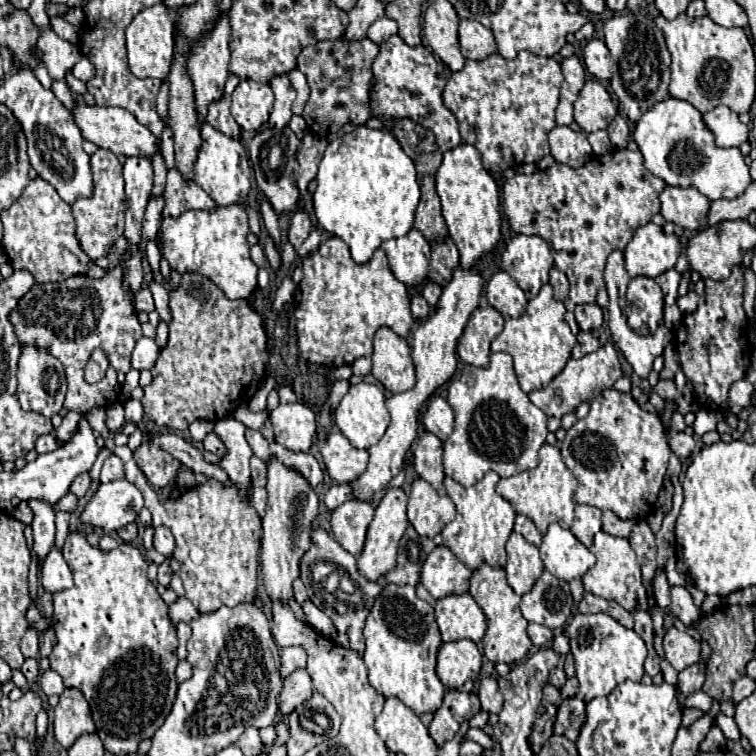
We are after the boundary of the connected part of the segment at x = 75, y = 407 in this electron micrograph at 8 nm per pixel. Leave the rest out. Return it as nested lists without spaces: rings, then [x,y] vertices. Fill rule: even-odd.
[[[129,249],[125,251],[125,255],[121,255],[119,265],[109,271],[107,277],[103,279],[93,279],[91,277],[69,277],[65,279],[61,285],[59,283],[41,283],[41,285],[33,285],[21,299],[19,305],[15,307],[15,311],[11,313],[11,323],[15,327],[15,333],[23,343],[33,343],[37,347],[47,349],[51,355],[55,355],[67,373],[67,397],[65,397],[65,409],[67,411],[79,411],[79,413],[87,413],[91,407],[99,405],[99,407],[109,407],[113,403],[119,401],[119,391],[125,379],[125,373],[131,369],[131,351],[137,343],[137,339],[141,337],[141,323],[137,321],[137,313],[133,307],[133,297],[121,287],[121,261],[125,261],[129,257]],[[95,349],[103,349],[107,353],[109,359],[109,369],[107,375],[99,381],[99,383],[87,383],[83,379],[85,375],[85,363],[91,359],[91,353]]]

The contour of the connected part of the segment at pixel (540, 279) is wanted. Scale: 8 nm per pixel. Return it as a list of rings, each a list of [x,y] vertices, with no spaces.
[[[515,235],[503,251],[503,271],[507,271],[527,297],[535,297],[549,281],[553,257],[547,241],[533,235]]]

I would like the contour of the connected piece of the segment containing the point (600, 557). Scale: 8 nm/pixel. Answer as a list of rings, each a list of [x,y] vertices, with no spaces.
[[[599,531],[595,535],[593,547],[589,551],[597,557],[597,563],[583,575],[585,591],[589,591],[589,593],[593,593],[597,597],[603,597],[603,599],[617,601],[627,611],[635,611],[639,601],[645,595],[645,587],[643,587],[641,565],[639,565],[637,557],[635,557],[635,551],[629,545],[629,541],[623,539],[623,537],[613,537],[609,533],[605,533],[605,531]]]

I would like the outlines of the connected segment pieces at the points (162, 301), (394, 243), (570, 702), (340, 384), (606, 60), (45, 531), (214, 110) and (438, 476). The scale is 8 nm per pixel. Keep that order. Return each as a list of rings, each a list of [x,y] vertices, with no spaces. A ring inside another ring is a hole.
[[[151,281],[149,285],[153,299],[155,299],[155,311],[159,313],[161,321],[169,323],[171,321],[171,309],[169,309],[169,291],[165,285],[161,285],[159,281]]]
[[[411,229],[403,237],[383,241],[381,249],[389,259],[393,275],[407,287],[419,285],[427,279],[431,247],[421,231]]]
[[[571,697],[571,699],[565,699],[557,711],[557,721],[563,725],[563,735],[569,739],[569,741],[575,741],[579,731],[581,731],[581,725],[585,721],[585,701],[579,699],[579,697]]]
[[[335,381],[335,385],[333,385],[331,391],[329,391],[329,399],[327,399],[327,405],[329,405],[331,413],[339,407],[339,401],[341,401],[343,395],[347,393],[347,389],[349,389],[349,381]]]
[[[591,39],[583,49],[583,61],[587,71],[595,75],[599,81],[611,79],[611,55],[603,41]]]
[[[29,501],[35,519],[31,523],[33,527],[33,553],[37,557],[37,563],[41,565],[53,547],[55,541],[55,513],[51,505],[45,505],[41,501]]]
[[[227,95],[221,97],[219,101],[213,101],[213,103],[209,105],[209,109],[207,109],[205,121],[207,121],[209,125],[213,125],[215,129],[219,129],[221,133],[229,135],[229,137],[239,137],[241,127],[239,127],[239,125],[235,123],[235,119],[231,117],[229,105],[231,105],[231,99],[229,99]]]
[[[423,433],[419,437],[415,449],[413,449],[413,467],[421,479],[431,483],[435,489],[443,485],[445,473],[441,473],[441,455],[443,455],[443,445],[433,433]]]

